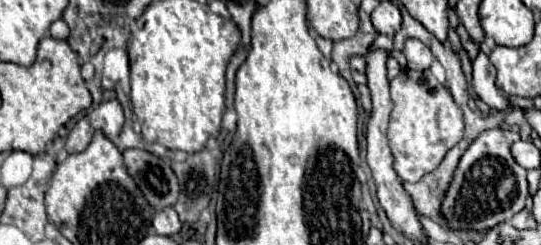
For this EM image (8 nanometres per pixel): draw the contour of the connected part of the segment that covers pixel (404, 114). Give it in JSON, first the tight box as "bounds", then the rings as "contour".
{"bounds":[388,70,462,182],"contour":[[[402,70],[390,82],[390,92],[394,108],[390,114],[388,142],[394,154],[394,168],[404,182],[418,182],[444,160],[450,148],[462,140],[462,110],[454,104],[448,88],[442,86],[430,70]]]}

